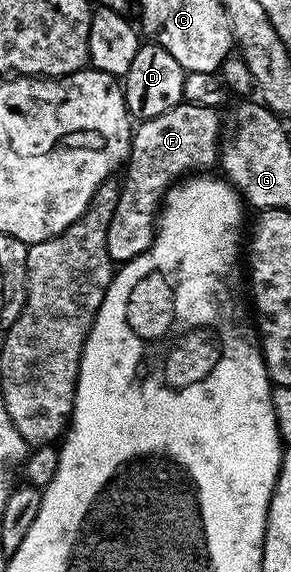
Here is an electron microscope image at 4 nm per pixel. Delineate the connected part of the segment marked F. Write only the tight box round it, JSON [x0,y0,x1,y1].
[106,102,222,261]

